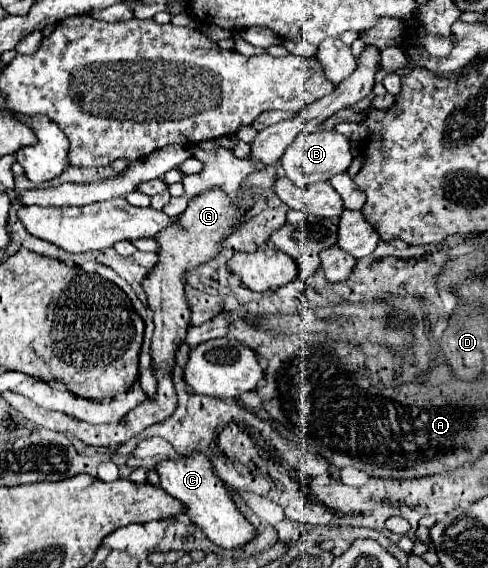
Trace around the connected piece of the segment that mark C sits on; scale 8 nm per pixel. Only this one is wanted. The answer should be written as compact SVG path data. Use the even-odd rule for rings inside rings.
M190 454L178 460L162 460L154 470L160 476L160 488L164 488L188 508L192 524L200 526L214 544L222 548L236 548L254 538L254 526L248 524L246 518L236 510L232 498L226 492L226 484L218 478L210 458L202 458L202 454Z

